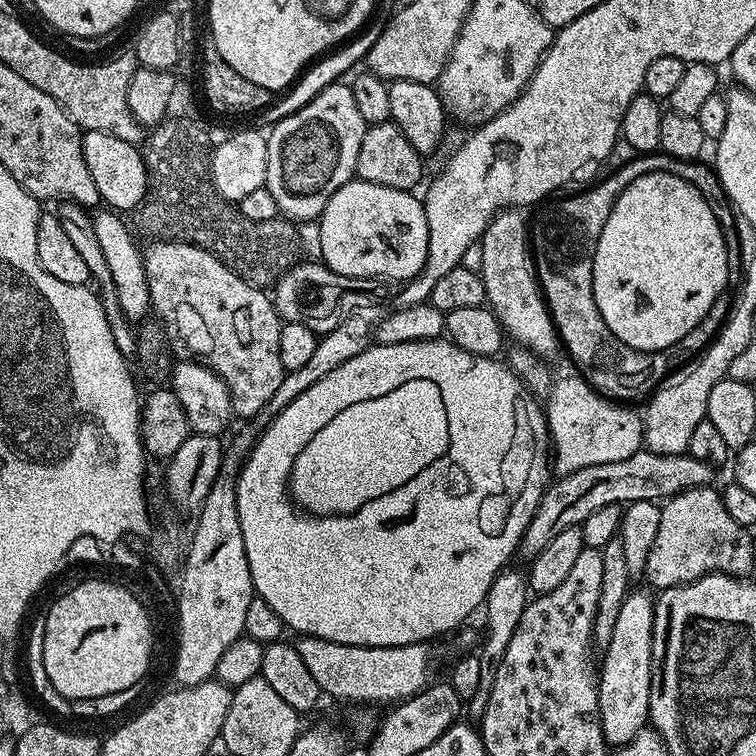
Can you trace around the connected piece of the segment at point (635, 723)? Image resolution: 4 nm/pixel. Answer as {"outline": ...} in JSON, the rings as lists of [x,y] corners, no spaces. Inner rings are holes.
{"outline":[[[629,591],[614,621],[614,634],[603,649],[604,665],[598,668],[598,706],[604,741],[610,746],[629,744],[649,723],[650,682],[652,681],[652,631],[654,596],[651,591]]]}

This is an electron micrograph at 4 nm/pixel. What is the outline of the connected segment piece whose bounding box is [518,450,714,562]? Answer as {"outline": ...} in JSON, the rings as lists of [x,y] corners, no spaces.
{"outline":[[[641,450],[630,454],[630,458],[622,458],[622,462],[606,462],[598,466],[586,466],[566,476],[560,476],[557,484],[549,483],[544,489],[538,510],[526,526],[524,536],[518,549],[519,559],[530,562],[562,530],[583,524],[594,510],[602,510],[602,506],[618,504],[627,506],[636,500],[667,501],[691,488],[702,488],[713,483],[714,469],[706,462],[698,462],[698,458],[689,456],[663,456],[657,452]]]}

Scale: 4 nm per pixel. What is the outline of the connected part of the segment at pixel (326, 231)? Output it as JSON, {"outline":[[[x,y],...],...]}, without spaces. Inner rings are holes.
{"outline":[[[353,178],[331,195],[318,218],[319,224],[321,261],[343,276],[407,282],[417,276],[428,257],[424,205],[421,197],[412,192]]]}

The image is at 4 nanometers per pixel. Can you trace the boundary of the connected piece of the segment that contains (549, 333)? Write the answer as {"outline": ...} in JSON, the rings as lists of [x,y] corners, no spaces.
{"outline":[[[501,210],[497,212],[496,216],[492,221],[489,222],[488,228],[484,231],[483,236],[480,237],[478,243],[480,249],[482,250],[482,262],[478,269],[480,277],[484,280],[484,295],[486,297],[487,307],[492,309],[492,313],[497,316],[500,320],[500,327],[504,329],[505,333],[509,337],[512,336],[516,339],[515,343],[521,348],[529,348],[530,351],[541,358],[549,358],[556,352],[556,347],[559,349],[561,347],[562,341],[557,333],[555,324],[552,323],[552,315],[548,312],[548,304],[544,301],[544,293],[540,290],[540,280],[536,277],[536,261],[533,257],[532,250],[530,247],[530,224],[526,219],[524,221],[525,213],[520,210]]]}

